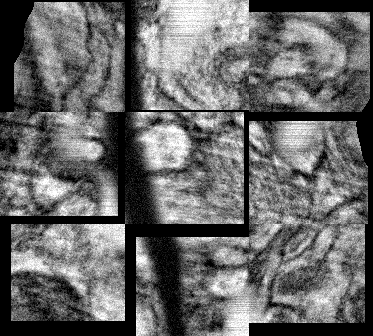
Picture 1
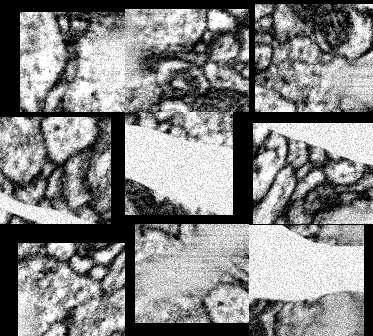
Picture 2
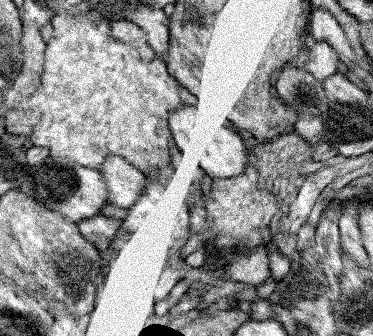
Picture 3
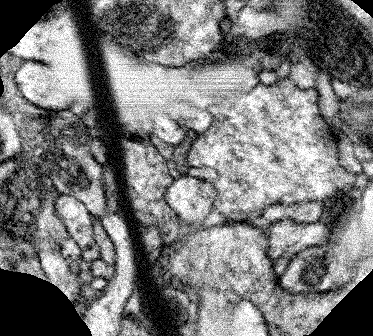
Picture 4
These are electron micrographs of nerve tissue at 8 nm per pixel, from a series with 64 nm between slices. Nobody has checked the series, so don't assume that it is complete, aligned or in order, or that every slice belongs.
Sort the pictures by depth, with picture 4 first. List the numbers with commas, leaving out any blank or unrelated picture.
4, 3, 1, 2

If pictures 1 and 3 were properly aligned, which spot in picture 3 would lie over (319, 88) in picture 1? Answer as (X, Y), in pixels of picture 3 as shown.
(367, 87)

